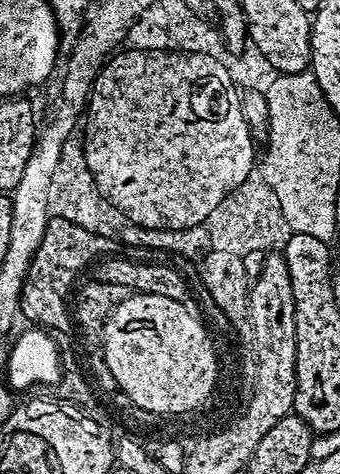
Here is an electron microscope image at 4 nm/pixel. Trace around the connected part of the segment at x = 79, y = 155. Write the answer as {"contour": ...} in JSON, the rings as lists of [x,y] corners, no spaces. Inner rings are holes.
{"contour":[[[78,123],[63,143],[63,153],[59,159],[58,170],[55,171],[54,183],[51,184],[47,209],[49,216],[70,220],[78,227],[85,227],[86,231],[98,234],[99,237],[107,234],[120,242],[132,247],[150,247],[166,251],[176,249],[180,245],[181,234],[173,230],[144,228],[140,224],[129,222],[122,210],[113,204],[108,197],[101,193],[93,173],[89,170],[84,153],[85,126]]]}

